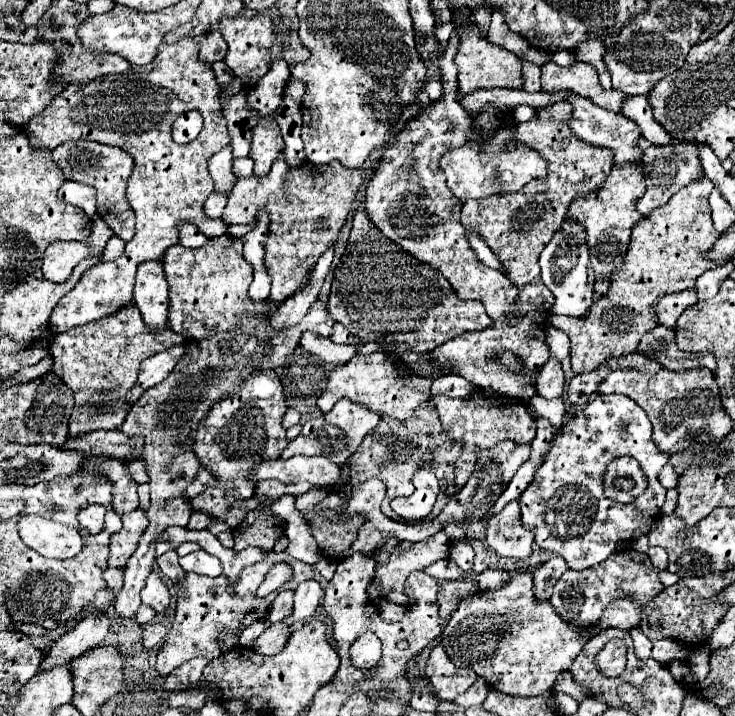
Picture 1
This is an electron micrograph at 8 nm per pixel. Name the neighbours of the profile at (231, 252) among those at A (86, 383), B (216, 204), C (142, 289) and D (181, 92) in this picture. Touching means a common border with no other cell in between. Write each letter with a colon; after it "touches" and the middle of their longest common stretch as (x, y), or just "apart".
A: touches (177, 333)
B: apart
C: touches (168, 292)
D: touches (168, 248)

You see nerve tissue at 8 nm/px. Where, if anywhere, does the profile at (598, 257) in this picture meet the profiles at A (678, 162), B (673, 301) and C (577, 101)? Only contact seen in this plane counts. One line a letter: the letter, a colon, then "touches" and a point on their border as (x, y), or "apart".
A: touches (644, 189)
B: apart
C: touches (627, 162)

